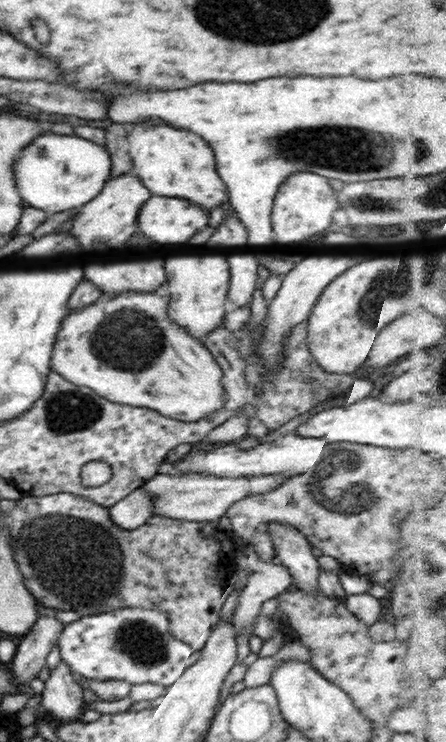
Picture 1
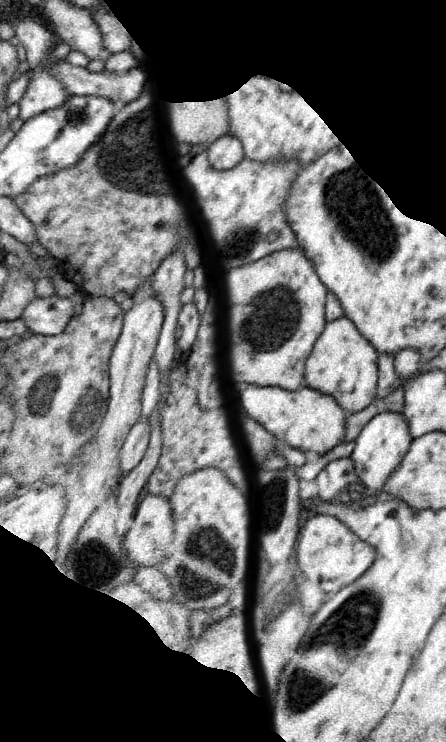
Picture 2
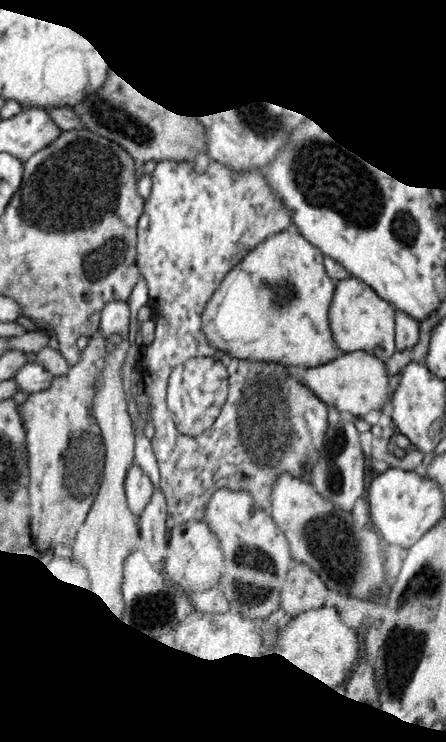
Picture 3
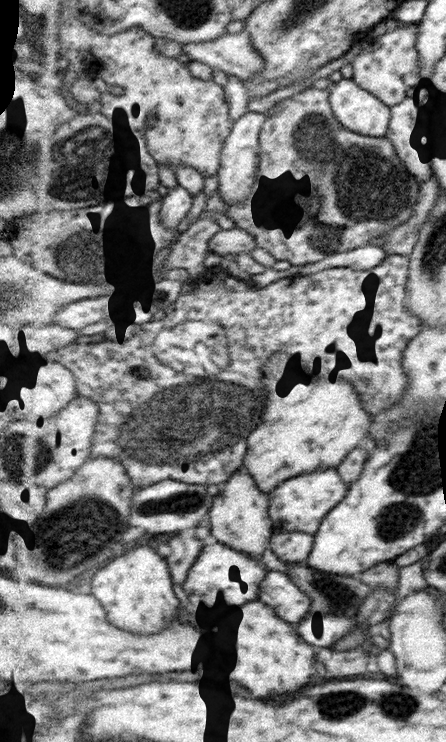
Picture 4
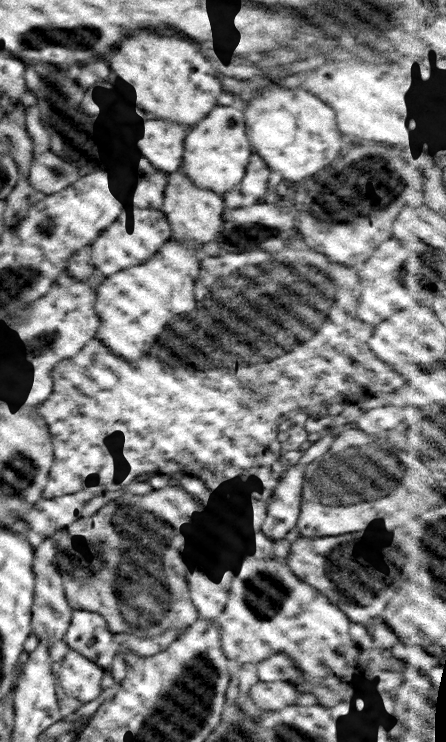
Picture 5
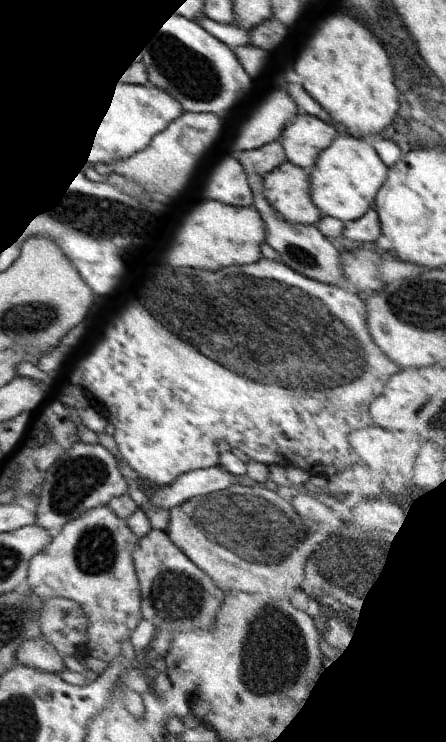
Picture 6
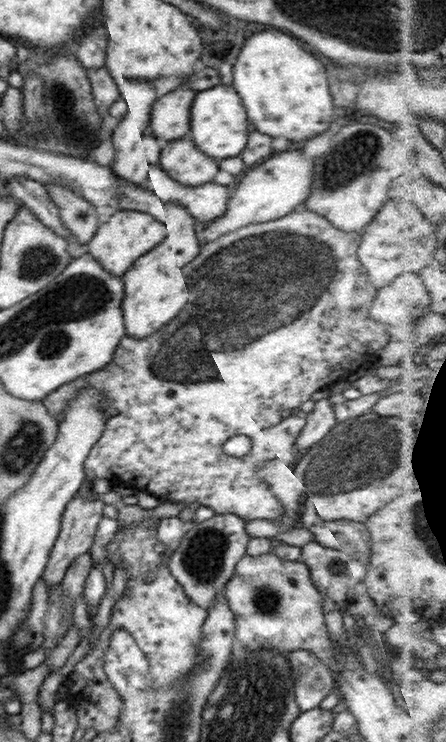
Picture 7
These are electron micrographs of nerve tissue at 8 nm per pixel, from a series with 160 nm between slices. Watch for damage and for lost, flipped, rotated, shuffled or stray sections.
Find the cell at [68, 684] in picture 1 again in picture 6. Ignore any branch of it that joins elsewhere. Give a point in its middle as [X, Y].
[23, 393]

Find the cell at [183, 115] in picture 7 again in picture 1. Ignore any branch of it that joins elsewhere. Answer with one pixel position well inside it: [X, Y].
[113, 216]

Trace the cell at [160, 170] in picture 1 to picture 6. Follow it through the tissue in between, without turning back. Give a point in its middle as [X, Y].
[346, 69]

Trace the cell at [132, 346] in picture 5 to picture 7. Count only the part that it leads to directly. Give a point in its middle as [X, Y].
[159, 286]

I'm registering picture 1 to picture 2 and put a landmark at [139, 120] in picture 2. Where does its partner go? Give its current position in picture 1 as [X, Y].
[66, 602]

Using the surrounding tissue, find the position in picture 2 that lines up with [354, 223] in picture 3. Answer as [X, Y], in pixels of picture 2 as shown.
[371, 270]

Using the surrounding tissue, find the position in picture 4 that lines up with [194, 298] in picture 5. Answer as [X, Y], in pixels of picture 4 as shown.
[248, 445]

